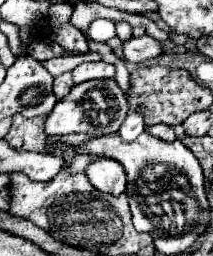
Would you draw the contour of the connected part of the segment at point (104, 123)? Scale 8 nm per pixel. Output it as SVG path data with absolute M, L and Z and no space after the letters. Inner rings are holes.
M114 78L82 82L82 84L74 86L68 96L58 100L54 110L48 114L46 134L48 136L66 136L66 134L74 134L74 132L84 132L84 134L94 134L94 136L114 134L120 130L128 110L130 108L126 104L126 96Z

